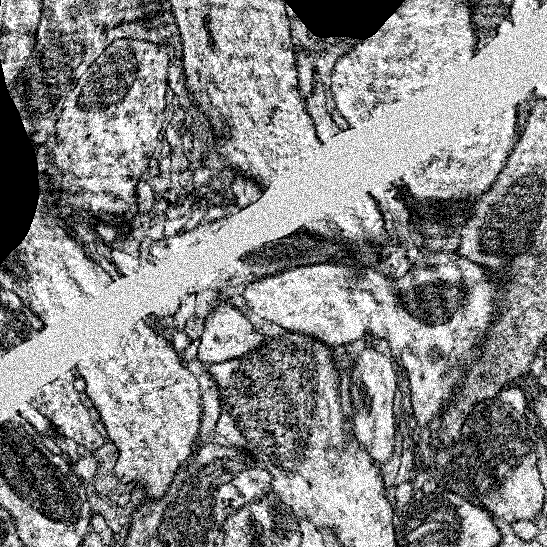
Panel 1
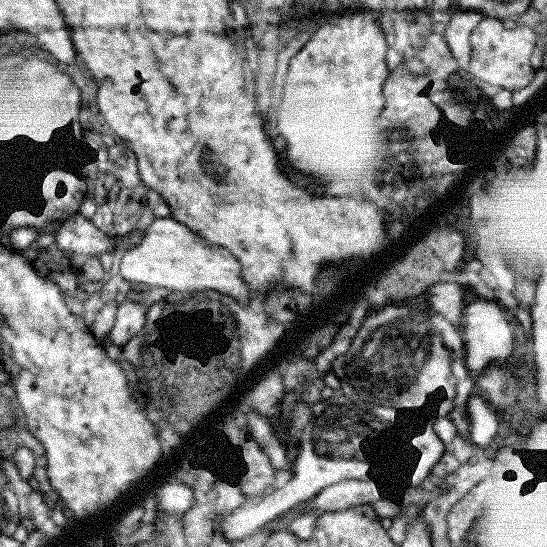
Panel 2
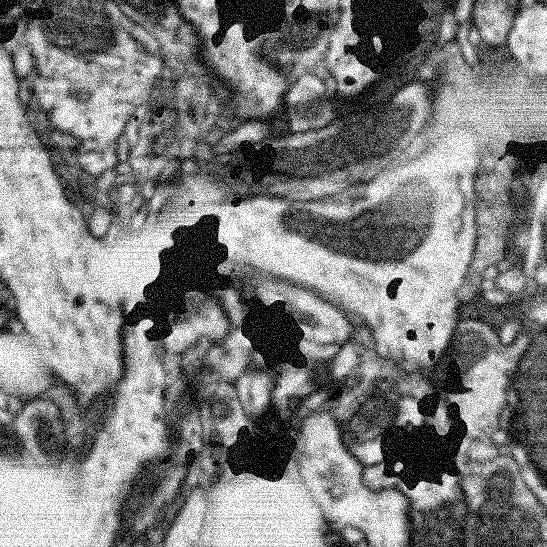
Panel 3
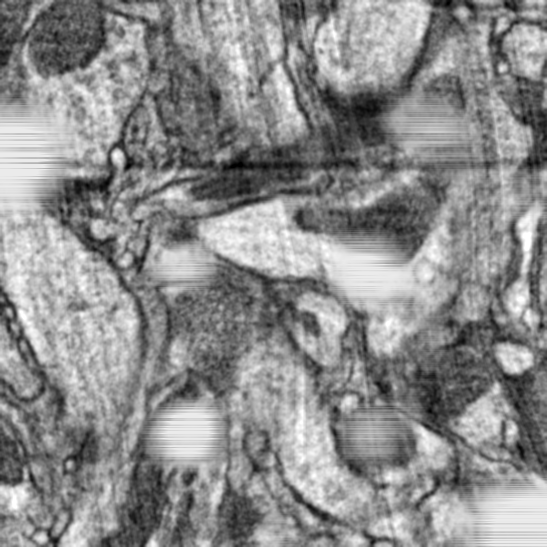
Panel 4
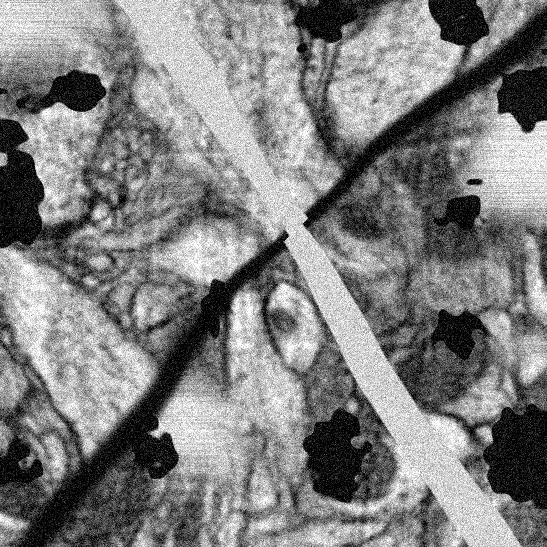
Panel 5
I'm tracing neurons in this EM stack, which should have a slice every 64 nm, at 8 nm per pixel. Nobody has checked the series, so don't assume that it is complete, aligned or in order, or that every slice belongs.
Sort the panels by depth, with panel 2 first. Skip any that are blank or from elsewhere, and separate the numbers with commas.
2, 5, 1, 4, 3

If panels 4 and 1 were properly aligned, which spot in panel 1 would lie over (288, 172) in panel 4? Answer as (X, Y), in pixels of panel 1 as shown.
(350, 245)

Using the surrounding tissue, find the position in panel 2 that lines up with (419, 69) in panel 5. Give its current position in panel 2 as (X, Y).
(355, 86)

